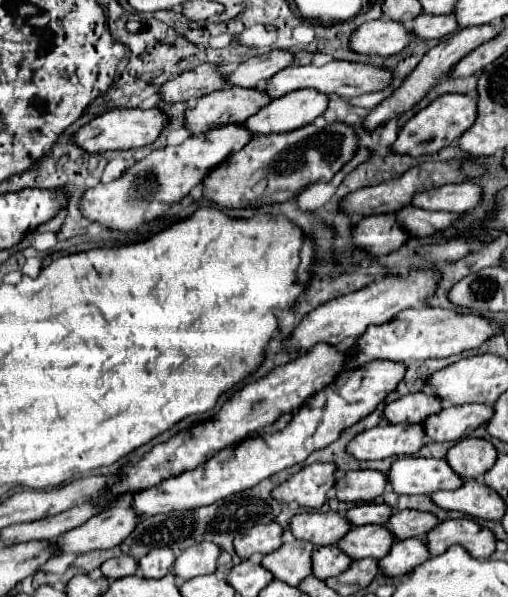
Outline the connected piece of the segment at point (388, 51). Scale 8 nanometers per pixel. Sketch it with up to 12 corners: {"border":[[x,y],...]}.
{"border":[[389,18],[363,22],[349,38],[357,54],[391,56],[409,44]]}

